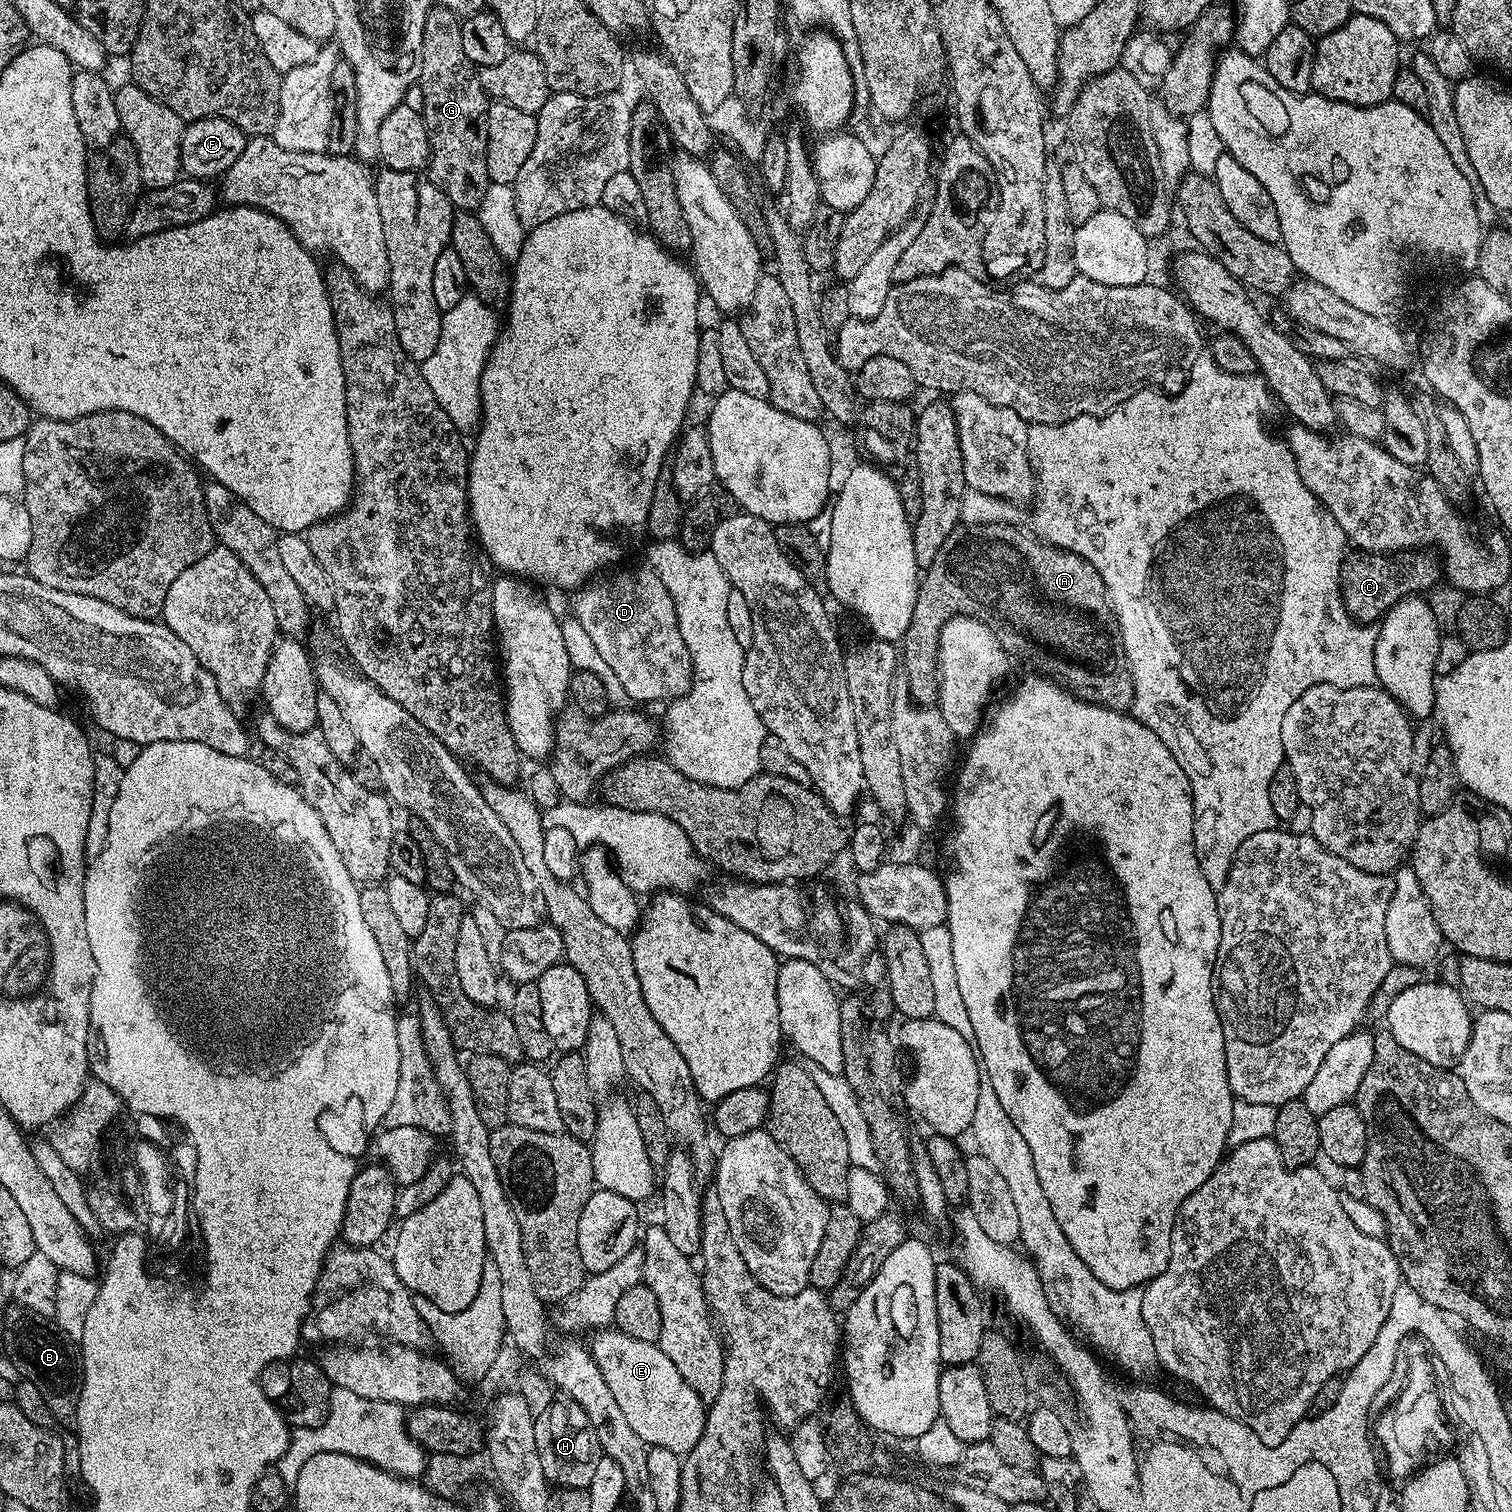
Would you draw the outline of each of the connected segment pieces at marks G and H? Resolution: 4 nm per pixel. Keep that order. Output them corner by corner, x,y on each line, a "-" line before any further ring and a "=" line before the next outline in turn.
434,6
428,12
418,83
423,94
421,116
428,132
427,177
439,192
446,194
453,209
476,212
491,184
486,170
490,98
482,90
477,65
470,62
462,49
460,26
459,17
448,8
=
567,1398
552,1400
544,1408
544,1413
536,1416
534,1442
538,1442
538,1458
542,1458
542,1474
546,1474
549,1485
557,1489
585,1488
602,1455
596,1435
586,1418
586,1410
578,1402

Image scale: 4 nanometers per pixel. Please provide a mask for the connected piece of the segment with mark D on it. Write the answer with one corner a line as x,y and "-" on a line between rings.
647,566
616,571
620,570
587,581
575,593
571,615
590,634
590,642
598,649
605,669
612,671
630,699
671,702
687,696
692,688
692,659
686,642
682,642
682,630
678,630
678,614
670,590

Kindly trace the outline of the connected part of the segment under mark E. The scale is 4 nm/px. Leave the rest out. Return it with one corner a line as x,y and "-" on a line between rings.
600,1330
591,1337
590,1351
598,1370
602,1370
602,1378
606,1380
606,1386
610,1388
610,1394
614,1394
626,1422
638,1434
638,1438
645,1445
651,1447
665,1447
666,1450
679,1454
687,1454
698,1446
698,1442
704,1433
706,1421
706,1404
699,1394
692,1389
690,1382
678,1374
678,1366
666,1358
666,1354
660,1349
659,1343
638,1342
638,1338
630,1338
626,1334
615,1330

